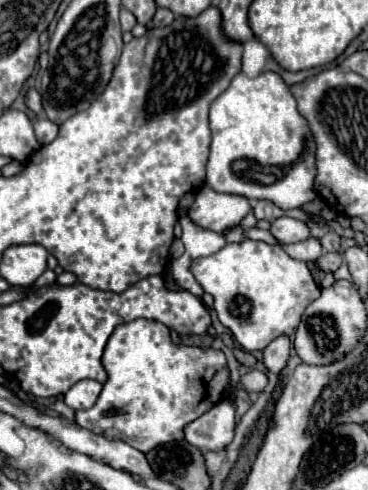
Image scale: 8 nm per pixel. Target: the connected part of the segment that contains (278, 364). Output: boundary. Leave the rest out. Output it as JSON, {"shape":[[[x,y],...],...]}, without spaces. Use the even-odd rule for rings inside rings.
{"shape":[[[277,337],[275,341],[271,341],[271,343],[263,349],[263,365],[265,365],[265,369],[267,369],[269,373],[281,375],[283,369],[287,367],[289,351],[291,351],[289,337]]]}

